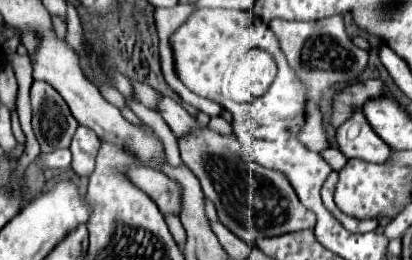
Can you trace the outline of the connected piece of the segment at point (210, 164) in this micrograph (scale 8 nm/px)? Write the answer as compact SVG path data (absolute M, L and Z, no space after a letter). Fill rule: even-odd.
M198 127L190 137L180 139L178 145L184 165L198 177L204 195L216 205L220 223L242 241L256 243L260 237L276 237L316 227L316 215L296 199L296 191L292 191L288 179L244 159L234 135L216 135L208 127Z

